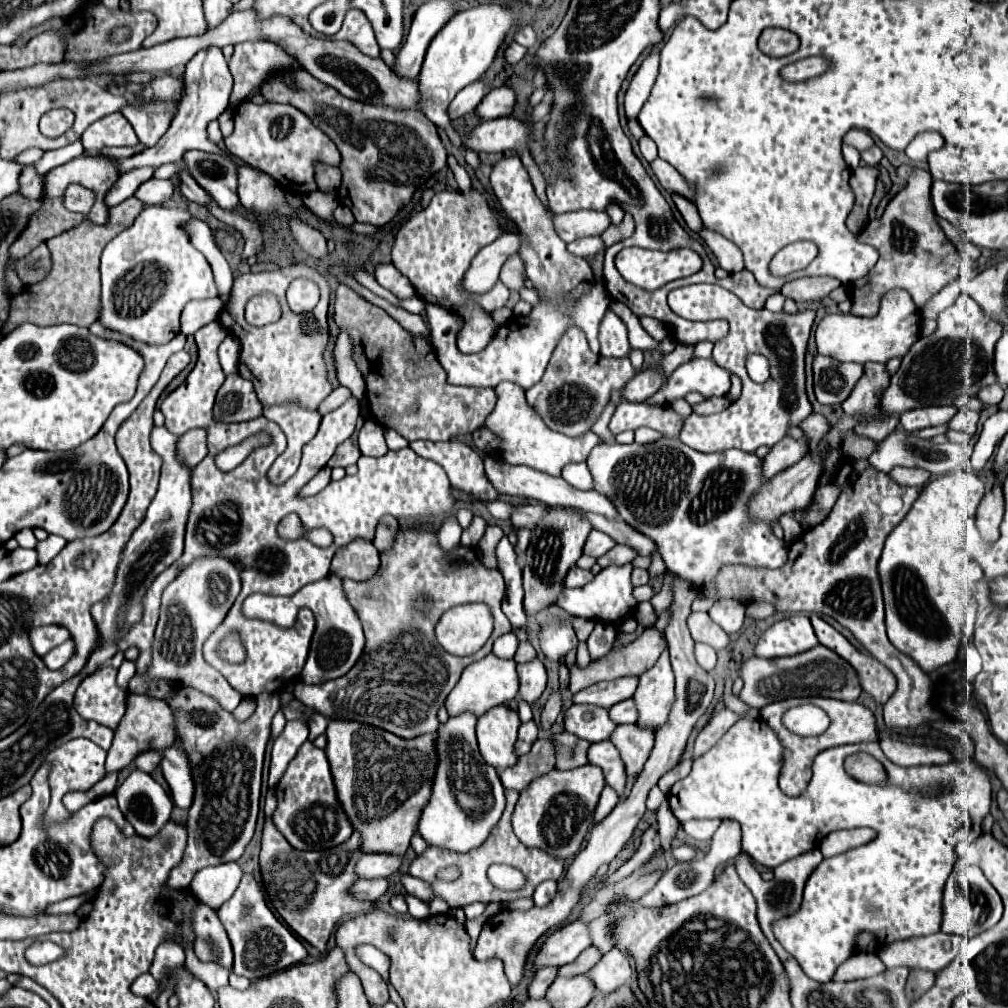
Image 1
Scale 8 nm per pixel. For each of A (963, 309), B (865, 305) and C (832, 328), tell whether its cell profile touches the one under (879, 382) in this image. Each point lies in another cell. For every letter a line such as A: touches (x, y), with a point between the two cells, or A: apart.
A: touches (881, 396)
B: apart
C: touches (875, 361)

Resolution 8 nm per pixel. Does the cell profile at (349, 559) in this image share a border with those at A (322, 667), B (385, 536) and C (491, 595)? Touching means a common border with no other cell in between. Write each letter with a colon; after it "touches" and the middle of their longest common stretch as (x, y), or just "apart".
A: touches (336, 575)
B: touches (377, 549)
C: touches (368, 579)

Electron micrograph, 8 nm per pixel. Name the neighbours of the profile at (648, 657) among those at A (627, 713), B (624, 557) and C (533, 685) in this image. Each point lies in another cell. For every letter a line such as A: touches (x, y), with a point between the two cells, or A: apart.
A: apart
B: apart
C: apart

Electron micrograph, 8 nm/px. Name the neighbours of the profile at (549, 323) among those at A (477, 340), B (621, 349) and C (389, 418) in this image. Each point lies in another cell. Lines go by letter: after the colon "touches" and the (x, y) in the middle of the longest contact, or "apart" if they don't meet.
A: touches (485, 346)
B: touches (603, 318)
C: touches (446, 374)

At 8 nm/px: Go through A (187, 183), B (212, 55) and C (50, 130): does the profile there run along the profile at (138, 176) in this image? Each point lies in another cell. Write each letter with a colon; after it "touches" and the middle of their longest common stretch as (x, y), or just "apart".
A: apart
B: touches (140, 167)
C: apart

